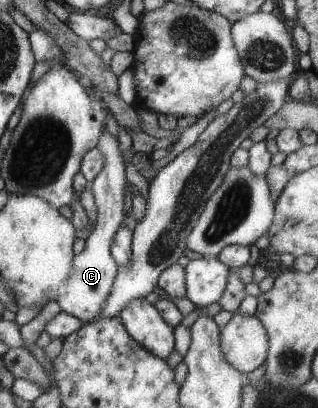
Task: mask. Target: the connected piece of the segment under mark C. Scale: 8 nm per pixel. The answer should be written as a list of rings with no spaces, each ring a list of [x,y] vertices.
[[[103,128],[97,139],[96,147],[104,156],[103,168],[89,183],[96,206],[96,222],[84,240],[83,251],[72,258],[71,270],[65,281],[62,294],[55,300],[63,312],[73,315],[83,323],[98,316],[100,308],[111,290],[118,265],[113,260],[109,247],[116,226],[123,222],[123,210],[125,210],[123,208],[125,206],[125,200],[123,200],[123,187],[126,182],[125,167],[120,155],[118,140],[113,138],[111,134],[107,134]]]

